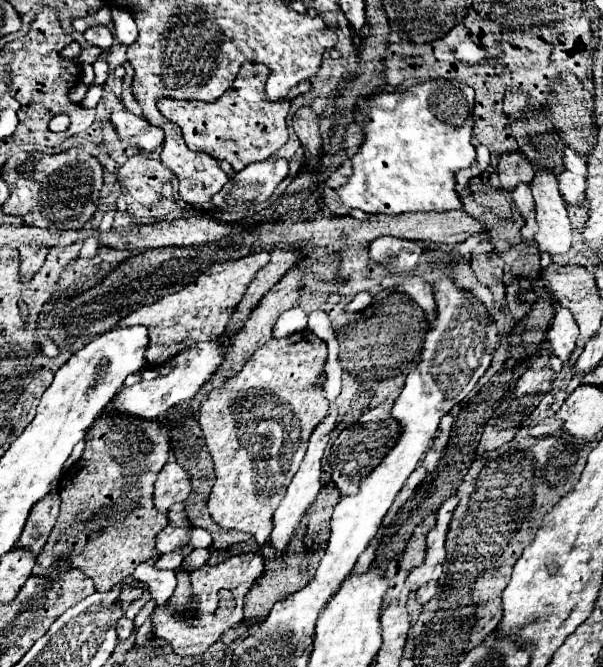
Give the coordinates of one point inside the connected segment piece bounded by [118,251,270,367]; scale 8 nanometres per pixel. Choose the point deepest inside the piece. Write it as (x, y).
(199, 312)

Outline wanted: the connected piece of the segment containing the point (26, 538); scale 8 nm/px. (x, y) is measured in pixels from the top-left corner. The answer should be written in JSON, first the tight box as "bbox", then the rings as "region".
{"bbox":[16,495,60,557],"region":[[[46,495],[42,501],[38,501],[30,511],[30,517],[26,521],[26,527],[24,527],[16,547],[28,549],[34,557],[38,557],[40,549],[44,549],[48,535],[56,523],[58,511],[60,511],[58,495]]]}

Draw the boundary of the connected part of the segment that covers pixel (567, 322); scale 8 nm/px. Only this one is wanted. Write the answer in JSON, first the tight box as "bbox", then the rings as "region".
{"bbox":[548,309,578,363],"region":[[[556,309],[556,317],[548,331],[548,339],[554,355],[564,363],[568,363],[572,351],[576,349],[578,339],[578,325],[568,309]]]}

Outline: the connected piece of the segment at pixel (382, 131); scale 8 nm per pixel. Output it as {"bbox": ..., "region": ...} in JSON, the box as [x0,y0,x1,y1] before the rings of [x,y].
{"bbox":[344,79,474,215],"region":[[[432,79],[410,89],[398,89],[394,93],[374,95],[360,103],[358,115],[364,123],[364,145],[352,157],[354,175],[344,185],[346,207],[364,207],[366,213],[388,213],[400,215],[406,211],[452,211],[462,209],[462,201],[456,193],[454,173],[470,167],[474,161],[472,141],[472,111],[474,111],[474,89],[460,83],[458,79]]]}

